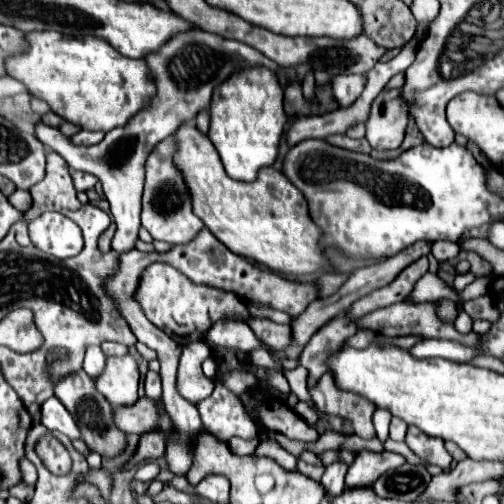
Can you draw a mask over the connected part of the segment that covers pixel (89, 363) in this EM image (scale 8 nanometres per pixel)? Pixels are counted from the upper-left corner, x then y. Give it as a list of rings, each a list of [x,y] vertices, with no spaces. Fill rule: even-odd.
[[[90,346],[86,350],[86,358],[84,358],[84,370],[90,374],[90,376],[98,376],[98,372],[102,372],[104,368],[104,352],[100,350],[100,346]]]

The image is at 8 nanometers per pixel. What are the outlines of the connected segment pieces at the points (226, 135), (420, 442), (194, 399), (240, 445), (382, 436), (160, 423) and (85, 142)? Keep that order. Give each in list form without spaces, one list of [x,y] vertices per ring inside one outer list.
[[[248,68],[240,76],[232,76],[228,84],[216,88],[210,104],[210,132],[226,174],[240,182],[254,182],[264,166],[278,160],[278,148],[288,116],[284,112],[284,90],[268,68]]]
[[[408,428],[406,434],[406,444],[424,460],[440,466],[440,468],[448,468],[452,464],[452,456],[446,452],[444,442],[442,440],[432,440],[430,436],[424,436],[418,428]]]
[[[192,342],[182,348],[176,390],[182,398],[186,398],[194,406],[200,400],[208,398],[214,390],[214,380],[206,378],[200,368],[204,358],[208,358],[208,356],[210,356],[210,348],[204,342]]]
[[[230,438],[228,440],[228,446],[230,446],[230,450],[234,452],[234,454],[238,454],[238,456],[248,456],[248,454],[252,454],[252,448],[258,444],[260,440],[258,438],[254,438],[254,440],[240,440],[240,438]]]
[[[376,410],[374,412],[374,428],[376,428],[376,436],[380,442],[386,442],[388,440],[388,426],[390,426],[390,412],[384,412],[384,410]]]
[[[140,398],[132,406],[114,408],[114,424],[122,432],[138,434],[138,436],[150,432],[152,428],[160,428],[168,436],[168,428],[172,428],[172,424],[168,424],[168,414],[160,416],[156,408],[156,400],[152,398]]]
[[[80,130],[70,140],[72,140],[72,144],[78,144],[78,146],[92,146],[92,144],[98,144],[102,138],[104,138],[104,132],[84,132],[84,130]]]

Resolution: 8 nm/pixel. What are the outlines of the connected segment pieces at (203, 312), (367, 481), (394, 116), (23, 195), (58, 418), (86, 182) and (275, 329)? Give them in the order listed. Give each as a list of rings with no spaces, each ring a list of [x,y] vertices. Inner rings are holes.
[[[154,262],[144,270],[136,296],[148,320],[152,320],[180,346],[192,340],[202,340],[204,332],[220,318],[246,320],[250,316],[244,302],[234,292],[212,288],[208,284],[194,284],[192,280],[188,280],[188,276],[164,262]]]
[[[360,450],[346,472],[346,488],[372,486],[386,470],[398,468],[406,460],[396,452],[370,452]]]
[[[400,90],[380,92],[372,102],[366,140],[374,150],[396,150],[404,140],[408,110],[400,104]]]
[[[14,190],[10,196],[8,196],[8,202],[16,208],[16,210],[20,210],[20,212],[26,212],[28,208],[30,208],[30,202],[32,198],[30,198],[30,194],[28,192],[24,192],[24,190]]]
[[[54,396],[42,404],[42,424],[48,430],[58,430],[58,432],[66,434],[72,440],[80,438],[80,430],[78,430],[76,422],[72,420],[70,412]]]
[[[74,172],[72,174],[72,182],[74,182],[74,188],[76,192],[86,192],[90,188],[94,188],[94,184],[98,182],[92,174],[86,174],[86,172]]]
[[[250,316],[246,324],[252,328],[256,338],[270,348],[284,348],[284,344],[288,344],[288,326],[276,324],[266,318],[254,318],[254,316]]]

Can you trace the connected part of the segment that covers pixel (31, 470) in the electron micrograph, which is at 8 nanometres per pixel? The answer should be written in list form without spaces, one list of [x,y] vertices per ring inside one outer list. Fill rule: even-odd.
[[[22,458],[20,460],[20,468],[22,468],[22,480],[26,484],[34,486],[36,484],[36,468],[34,468],[34,464],[28,458]]]

